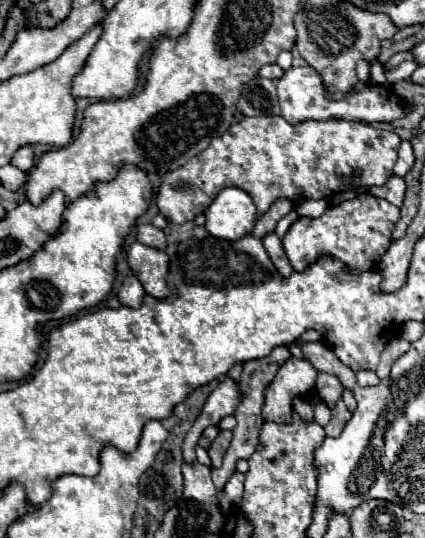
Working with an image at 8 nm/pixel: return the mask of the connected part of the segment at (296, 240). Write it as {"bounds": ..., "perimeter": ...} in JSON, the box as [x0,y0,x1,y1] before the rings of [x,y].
{"bounds":[284,195,400,271],"perimeter":[[[360,195],[354,201],[344,201],[336,207],[328,207],[326,213],[318,219],[300,217],[288,233],[284,235],[284,251],[290,259],[290,265],[296,271],[304,271],[310,263],[318,261],[322,255],[332,255],[346,263],[352,271],[372,271],[378,267],[382,255],[392,243],[392,231],[400,219],[400,209],[386,199],[372,195]]]}

